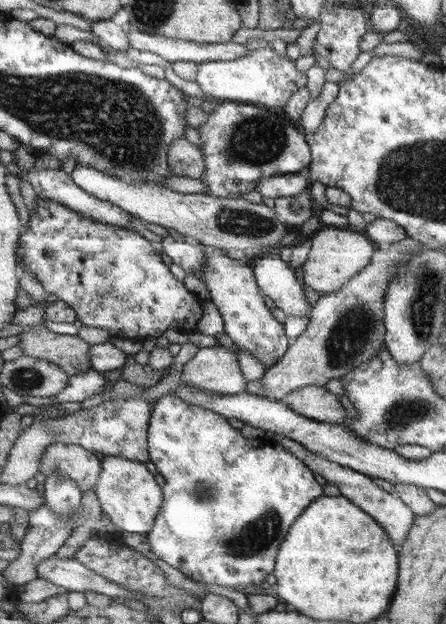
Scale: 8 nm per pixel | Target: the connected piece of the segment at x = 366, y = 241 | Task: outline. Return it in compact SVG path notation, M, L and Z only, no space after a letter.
M327 226L312 236L312 249L308 261L303 265L305 286L321 294L340 291L364 268L372 263L378 245L366 234L346 228Z

